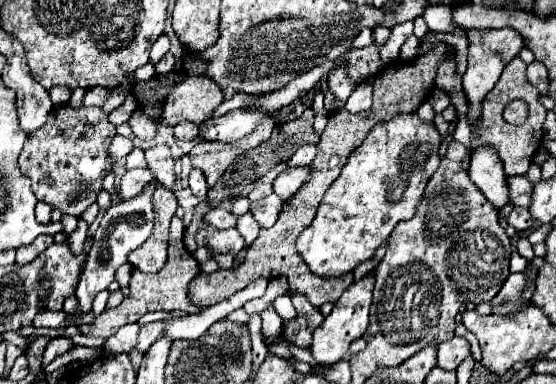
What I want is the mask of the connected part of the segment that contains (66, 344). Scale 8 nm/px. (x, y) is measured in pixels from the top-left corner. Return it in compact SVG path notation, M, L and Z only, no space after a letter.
M53 338L53 340L47 344L47 348L45 348L45 354L43 354L43 368L45 368L53 358L65 354L65 352L71 350L71 348L73 348L71 338Z

